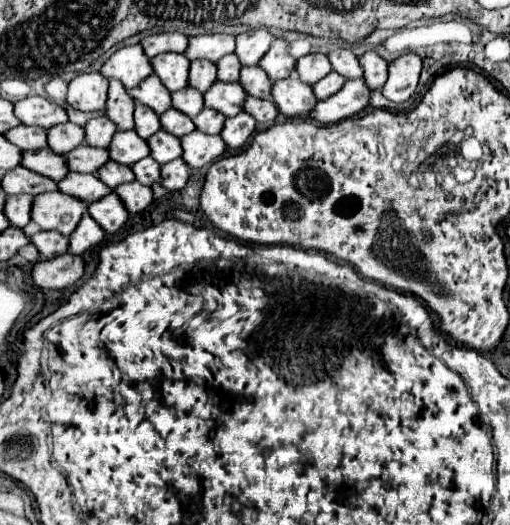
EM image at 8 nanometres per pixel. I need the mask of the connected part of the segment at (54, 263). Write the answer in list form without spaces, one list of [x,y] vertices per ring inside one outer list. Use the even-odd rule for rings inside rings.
[[[69,251],[65,255],[37,261],[31,277],[33,283],[41,289],[65,289],[77,283],[83,277],[85,261],[81,255],[71,255]]]

